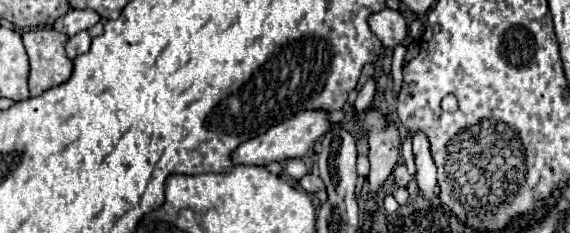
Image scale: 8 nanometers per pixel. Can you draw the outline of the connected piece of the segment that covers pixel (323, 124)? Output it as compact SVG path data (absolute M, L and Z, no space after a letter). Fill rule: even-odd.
M306 110L306 112L298 112L292 118L268 128L264 134L244 142L238 146L238 150L234 152L234 164L254 164L254 166L264 166L266 162L282 162L288 158L302 158L308 148L314 146L314 142L324 136L326 132L330 132L330 128L334 128L334 124L330 122L330 112L326 110Z

